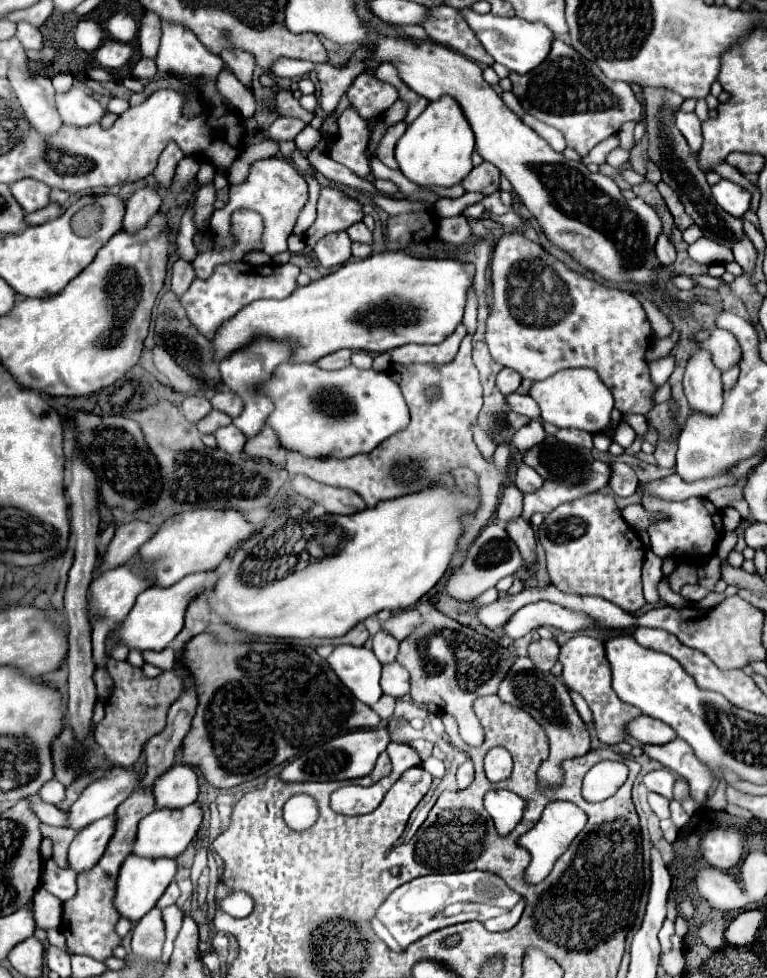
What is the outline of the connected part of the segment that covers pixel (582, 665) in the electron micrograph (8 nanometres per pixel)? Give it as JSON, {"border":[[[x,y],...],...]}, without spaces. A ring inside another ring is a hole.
{"border":[[[578,634],[574,638],[570,638],[564,648],[560,648],[560,658],[558,658],[564,666],[562,670],[562,678],[564,682],[580,692],[588,706],[590,706],[590,712],[594,716],[594,726],[596,726],[596,734],[598,738],[604,742],[604,744],[618,744],[624,740],[626,732],[624,732],[624,724],[628,724],[630,720],[634,720],[636,716],[640,716],[642,712],[634,706],[628,706],[626,702],[620,702],[616,692],[612,690],[610,686],[610,664],[606,660],[604,644],[596,638],[590,638],[590,636],[584,636],[584,634]]]}

